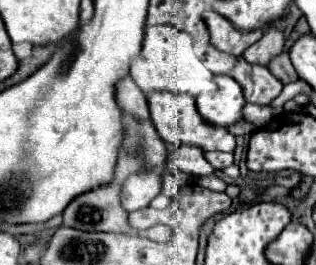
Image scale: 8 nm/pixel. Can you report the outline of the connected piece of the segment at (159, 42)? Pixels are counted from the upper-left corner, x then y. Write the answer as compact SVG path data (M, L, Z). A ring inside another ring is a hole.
M153 25L145 27L145 39L141 53L137 59L133 59L131 65L131 77L141 87L143 93L153 91L175 91L175 93L205 93L217 89L215 73L211 73L205 63L195 55L193 51L193 39L187 31L181 31L177 27L167 25Z

